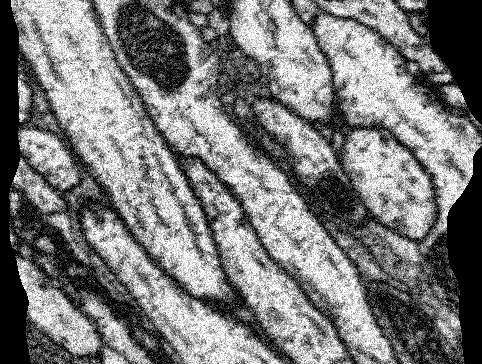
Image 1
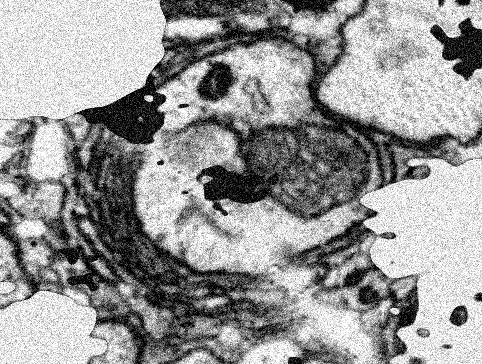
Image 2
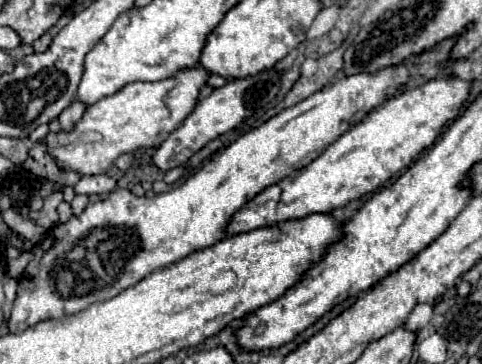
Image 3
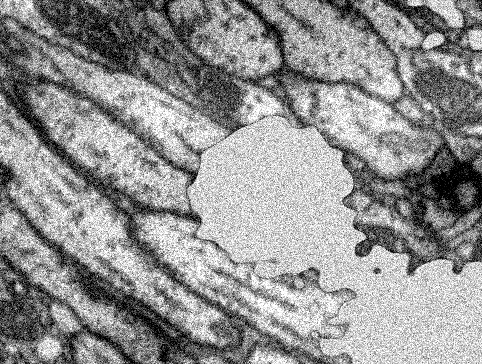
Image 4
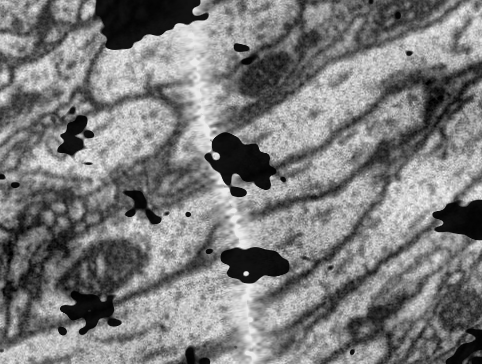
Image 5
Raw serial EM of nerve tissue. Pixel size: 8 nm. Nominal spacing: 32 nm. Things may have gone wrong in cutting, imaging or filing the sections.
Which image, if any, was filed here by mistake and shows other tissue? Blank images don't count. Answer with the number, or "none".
2

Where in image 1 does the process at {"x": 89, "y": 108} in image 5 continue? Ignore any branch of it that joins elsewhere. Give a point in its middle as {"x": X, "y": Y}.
{"x": 303, "y": 7}

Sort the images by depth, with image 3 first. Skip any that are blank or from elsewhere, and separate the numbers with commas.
3, 4, 1, 5

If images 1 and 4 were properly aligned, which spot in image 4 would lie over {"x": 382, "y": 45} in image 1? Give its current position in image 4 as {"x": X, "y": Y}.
{"x": 366, "y": 31}

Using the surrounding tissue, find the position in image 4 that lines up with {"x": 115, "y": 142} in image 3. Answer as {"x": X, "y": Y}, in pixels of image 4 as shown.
{"x": 366, "y": 142}

